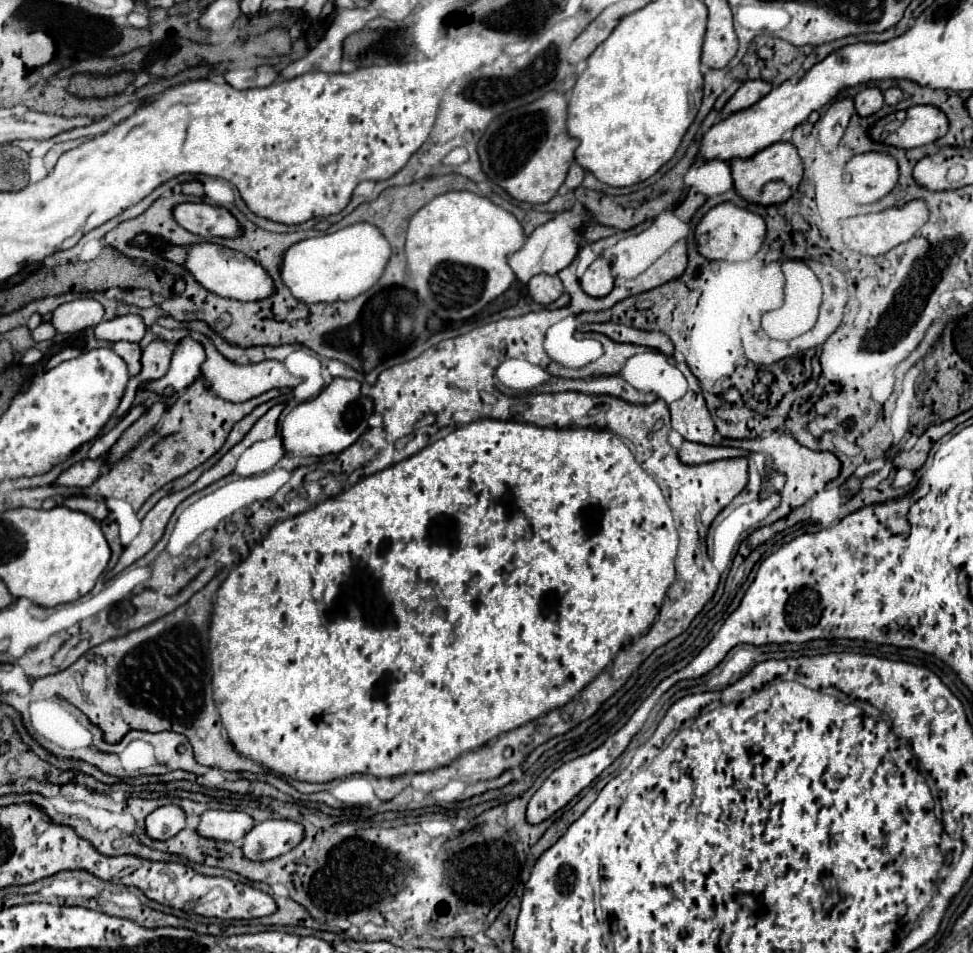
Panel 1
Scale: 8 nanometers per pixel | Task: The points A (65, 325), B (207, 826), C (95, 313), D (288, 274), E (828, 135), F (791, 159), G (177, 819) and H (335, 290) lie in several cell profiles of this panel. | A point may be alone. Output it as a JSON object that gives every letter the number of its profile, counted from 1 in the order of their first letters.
{"A":1,"B":2,"C":1,"D":3,"E":4,"F":5,"G":6,"H":3}

